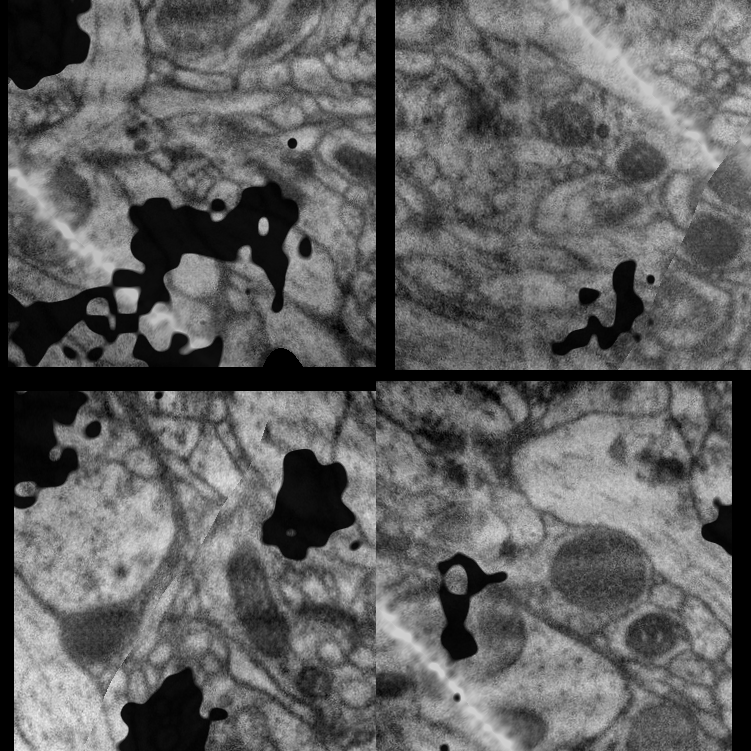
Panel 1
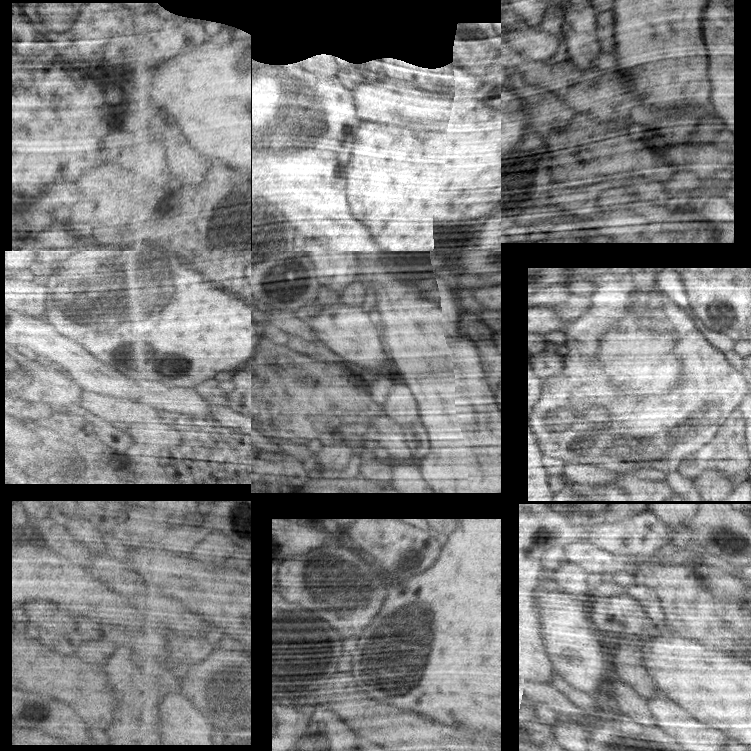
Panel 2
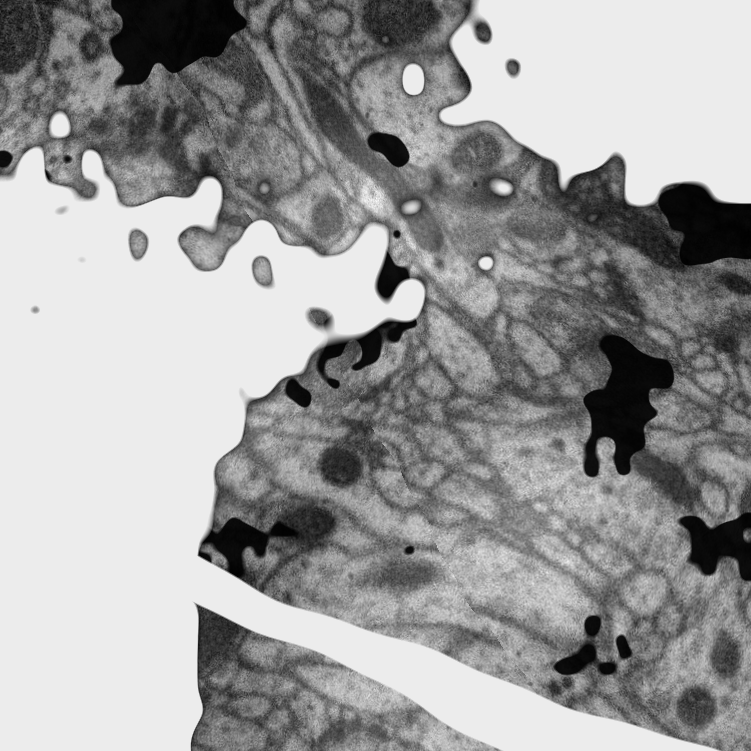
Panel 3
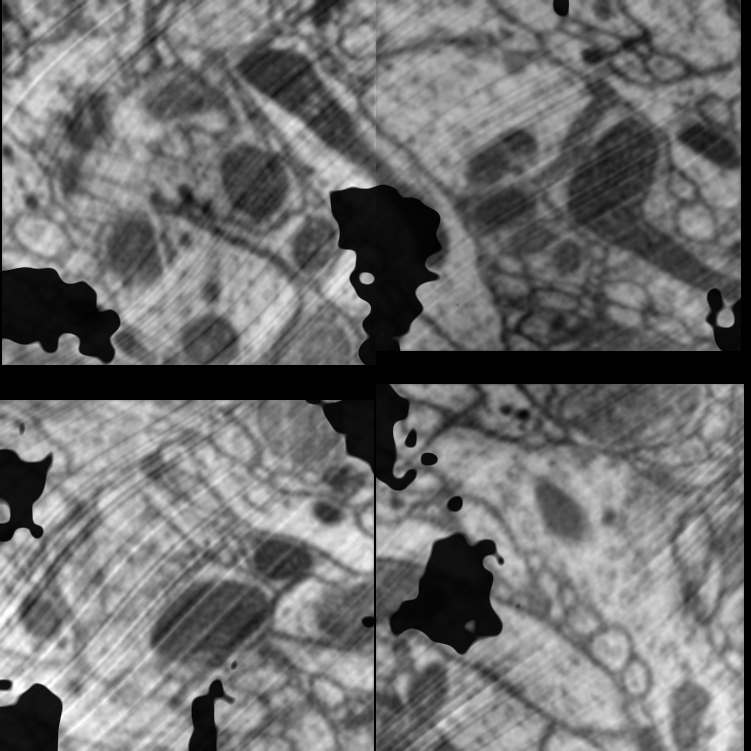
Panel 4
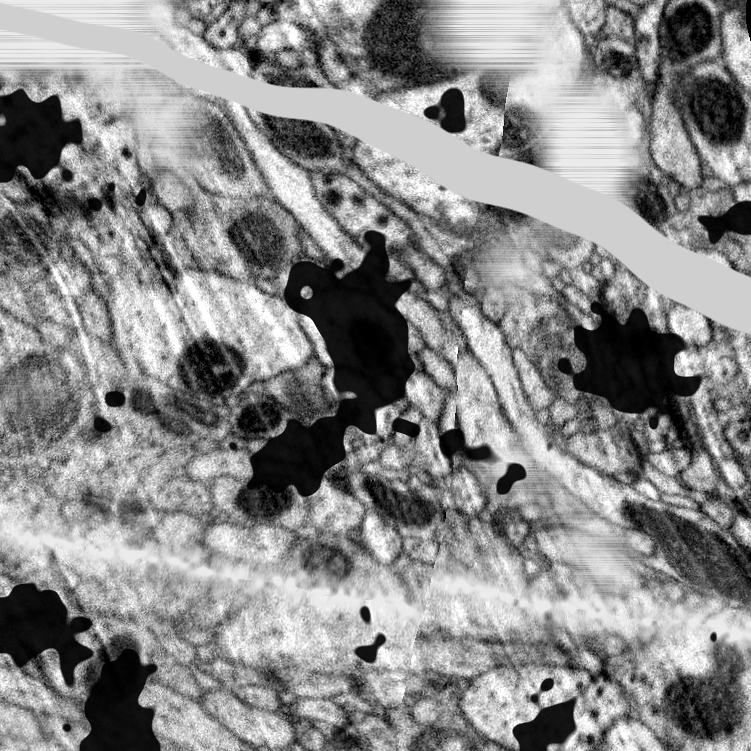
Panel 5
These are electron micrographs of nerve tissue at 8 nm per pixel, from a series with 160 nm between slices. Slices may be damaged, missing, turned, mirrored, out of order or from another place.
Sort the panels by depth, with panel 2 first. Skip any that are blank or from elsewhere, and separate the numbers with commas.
2, 1, 4, 3, 5

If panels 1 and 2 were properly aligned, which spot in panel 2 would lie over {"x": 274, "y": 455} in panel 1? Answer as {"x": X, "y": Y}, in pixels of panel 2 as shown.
{"x": 646, "y": 74}

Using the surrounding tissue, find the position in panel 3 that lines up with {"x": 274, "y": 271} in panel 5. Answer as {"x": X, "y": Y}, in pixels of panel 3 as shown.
{"x": 310, "y": 211}

